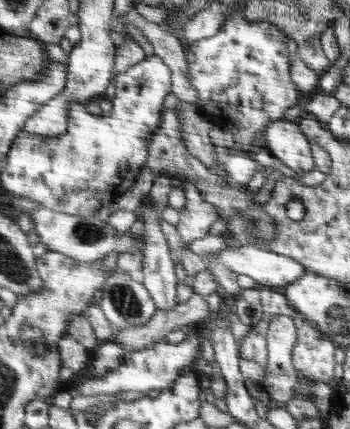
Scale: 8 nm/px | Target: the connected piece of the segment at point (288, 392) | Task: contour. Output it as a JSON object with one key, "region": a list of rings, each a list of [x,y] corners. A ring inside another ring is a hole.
{"region":[[[284,315],[274,316],[266,332],[268,367],[262,388],[279,405],[296,396],[300,377],[293,367],[295,359],[297,328],[293,320]]]}

